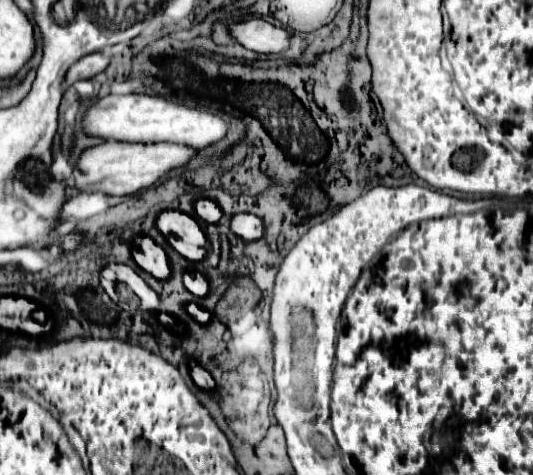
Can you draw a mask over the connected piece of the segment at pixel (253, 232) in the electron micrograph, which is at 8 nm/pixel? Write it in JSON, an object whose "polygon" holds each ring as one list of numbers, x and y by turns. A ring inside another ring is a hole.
{"polygon":[[255,214,231,216,231,232,243,240,257,240,263,236,263,222]]}

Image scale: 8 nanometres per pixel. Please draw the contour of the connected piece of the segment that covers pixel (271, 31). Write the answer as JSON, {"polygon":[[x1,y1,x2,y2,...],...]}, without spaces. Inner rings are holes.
{"polygon":[[261,18,245,20,245,22,231,22,227,24,227,30,233,40,237,40,247,50,253,50,259,54,283,52,289,46,289,38,291,38,287,30,277,28]]}

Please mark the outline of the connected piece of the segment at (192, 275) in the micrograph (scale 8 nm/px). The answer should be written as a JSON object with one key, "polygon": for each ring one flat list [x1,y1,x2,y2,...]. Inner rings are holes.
{"polygon":[[197,270,183,272,183,284,185,284,185,288,191,294,195,294,199,298,203,298,203,296,209,294,209,282,207,282,207,278,201,272,197,272]]}

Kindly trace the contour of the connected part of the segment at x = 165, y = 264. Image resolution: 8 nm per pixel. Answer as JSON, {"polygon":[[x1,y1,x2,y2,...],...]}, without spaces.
{"polygon":[[135,236,133,238,133,248,131,248,131,256,135,260,135,264,139,268,143,268,145,272,149,272,151,276,159,278,159,280,167,280,171,274,171,266,167,260,167,254,161,246,157,246,149,236]]}

